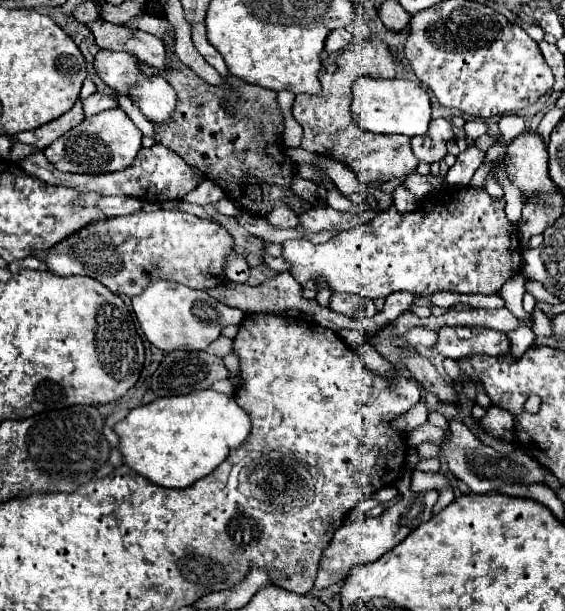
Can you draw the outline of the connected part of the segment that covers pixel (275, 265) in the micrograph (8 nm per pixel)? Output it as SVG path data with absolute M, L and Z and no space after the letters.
M260 239L262 241L262 255L264 255L264 263L270 267L270 269L274 269L274 271L288 271L290 267L290 263L286 263L286 259L282 259L282 257L272 257L268 251L266 251L266 241L264 239Z

